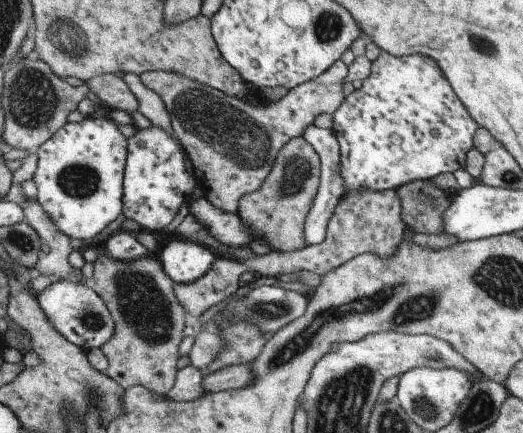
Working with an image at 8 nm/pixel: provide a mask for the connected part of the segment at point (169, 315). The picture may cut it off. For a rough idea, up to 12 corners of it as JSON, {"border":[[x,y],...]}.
{"border":[[102,245],[94,291],[116,334],[102,351],[122,388],[175,388],[186,310],[158,254]]}

